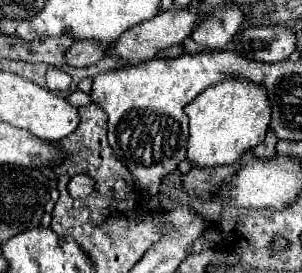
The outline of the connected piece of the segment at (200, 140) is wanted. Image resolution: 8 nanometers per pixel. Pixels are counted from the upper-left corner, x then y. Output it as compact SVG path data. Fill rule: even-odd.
M229 76L189 102L185 106L185 114L189 116L191 132L187 158L199 168L215 168L233 164L245 150L251 150L263 142L271 122L271 102L265 86L257 86L241 76Z

